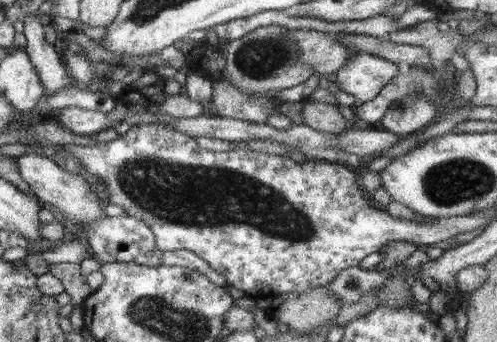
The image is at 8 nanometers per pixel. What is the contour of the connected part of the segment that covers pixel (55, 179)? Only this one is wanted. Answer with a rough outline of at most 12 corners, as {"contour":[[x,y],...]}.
{"contour":[[17,157],[21,178],[41,204],[86,229],[107,204],[81,174],[51,157]]}

